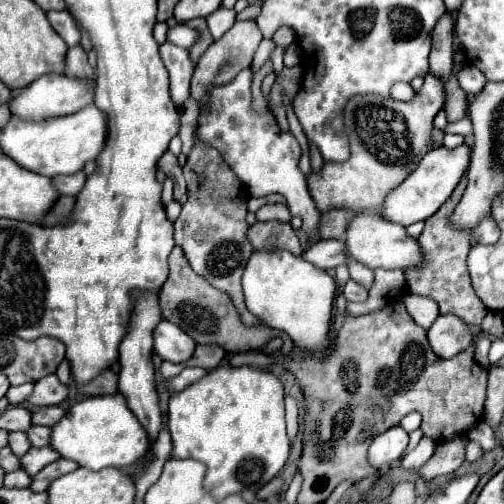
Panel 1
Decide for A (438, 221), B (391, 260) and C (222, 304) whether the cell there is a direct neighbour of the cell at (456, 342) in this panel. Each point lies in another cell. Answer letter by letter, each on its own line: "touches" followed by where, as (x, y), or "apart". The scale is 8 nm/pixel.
A: touches (459, 318)
B: apart
C: apart

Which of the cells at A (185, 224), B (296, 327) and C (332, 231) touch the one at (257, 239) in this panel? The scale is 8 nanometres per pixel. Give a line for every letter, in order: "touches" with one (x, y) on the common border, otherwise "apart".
A: touches (247, 238)
B: touches (278, 248)
C: apart

